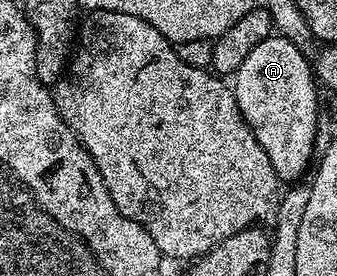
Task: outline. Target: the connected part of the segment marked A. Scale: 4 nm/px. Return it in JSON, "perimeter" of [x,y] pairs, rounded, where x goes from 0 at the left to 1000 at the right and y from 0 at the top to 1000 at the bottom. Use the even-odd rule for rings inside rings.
{"perimeter":[[[804,130],[763,159],[760,174],[748,178],[748,188],[727,207],[706,254],[691,264],[688,322],[724,435],[748,464],[772,536],[783,536],[783,551],[795,551],[795,580],[807,580],[807,609],[819,609],[825,649],[849,667],[881,663],[893,649],[884,641],[908,612],[914,612],[911,620],[923,612],[920,572],[935,569],[932,496],[944,475],[947,315],[938,308],[923,214],[899,199],[890,174],[878,174],[878,159],[866,159],[855,141]]]}

